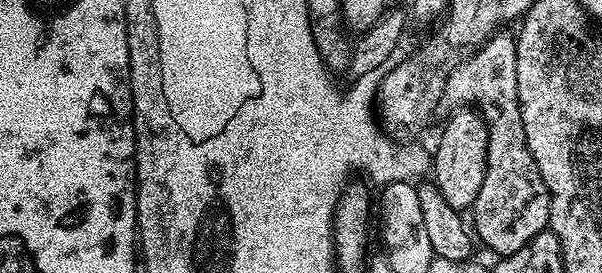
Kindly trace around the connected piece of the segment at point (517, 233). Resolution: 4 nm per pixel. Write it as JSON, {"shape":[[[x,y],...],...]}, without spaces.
{"shape":[[[502,29],[497,32],[496,35],[491,36],[491,38],[482,45],[478,47],[476,51],[472,52],[449,76],[445,75],[444,82],[444,94],[443,103],[446,103],[446,108],[456,109],[458,107],[474,107],[476,110],[480,111],[481,116],[485,118],[485,124],[489,130],[489,144],[487,145],[487,157],[485,158],[485,180],[483,185],[479,189],[479,197],[472,205],[471,214],[473,214],[472,226],[475,228],[475,235],[478,240],[481,239],[494,251],[494,256],[504,257],[515,253],[519,249],[523,249],[523,245],[527,245],[531,240],[533,240],[536,235],[541,231],[546,230],[549,225],[549,190],[547,185],[543,181],[543,177],[539,173],[539,165],[535,165],[535,157],[531,157],[531,149],[527,145],[527,137],[523,133],[523,117],[521,116],[521,102],[519,101],[519,85],[517,84],[517,74],[515,73],[515,65],[517,64],[517,40],[512,34],[508,35],[508,30]]]}

